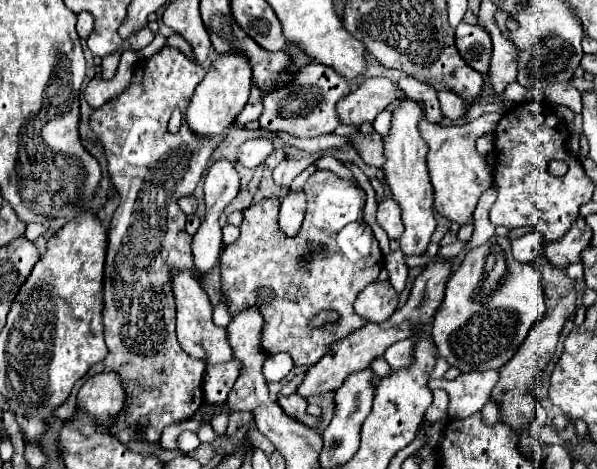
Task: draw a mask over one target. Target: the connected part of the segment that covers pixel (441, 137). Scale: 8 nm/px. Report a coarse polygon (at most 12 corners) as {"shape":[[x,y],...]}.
{"shape":[[502,115],[464,125],[420,119],[434,209],[472,219],[492,169],[476,139]]}

